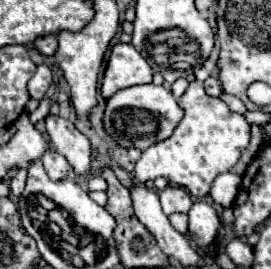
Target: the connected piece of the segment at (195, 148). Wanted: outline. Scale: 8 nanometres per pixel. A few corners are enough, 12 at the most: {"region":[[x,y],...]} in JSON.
{"region":[[194,80],[174,134],[142,152],[164,176],[206,198],[250,142],[250,124]]}

